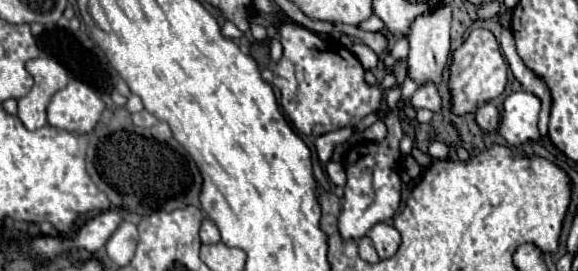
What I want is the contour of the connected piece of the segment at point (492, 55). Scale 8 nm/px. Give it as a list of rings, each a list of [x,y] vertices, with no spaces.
[[[472,29],[466,41],[452,53],[452,63],[448,65],[448,89],[452,95],[452,113],[468,115],[492,99],[496,99],[506,87],[508,65],[500,53],[496,37],[488,29]]]

